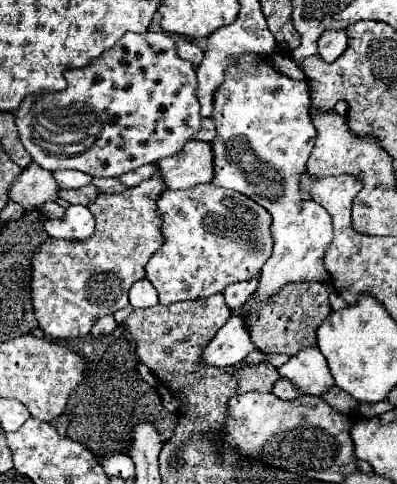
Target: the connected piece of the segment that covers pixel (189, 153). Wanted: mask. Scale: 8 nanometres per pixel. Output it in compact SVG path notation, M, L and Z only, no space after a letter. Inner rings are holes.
M191 139L181 153L157 163L167 189L189 189L213 181L213 149L207 141Z

